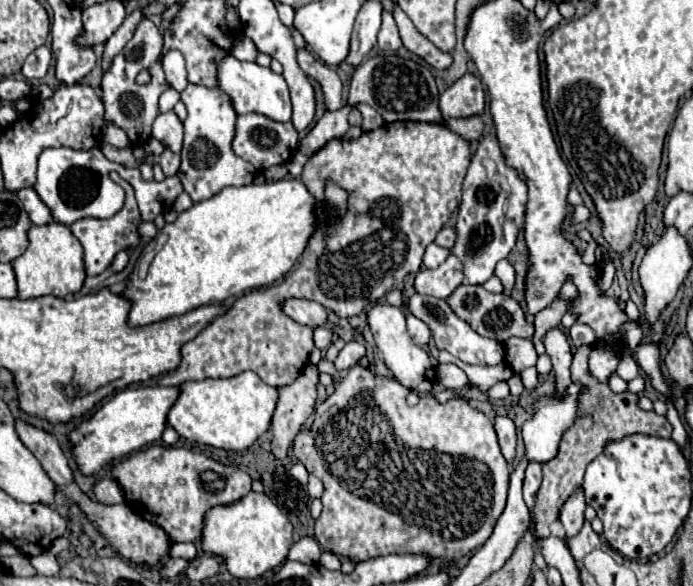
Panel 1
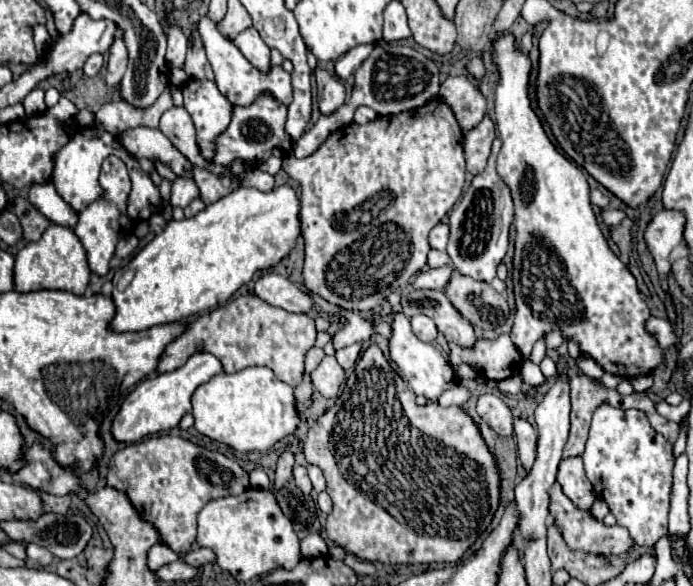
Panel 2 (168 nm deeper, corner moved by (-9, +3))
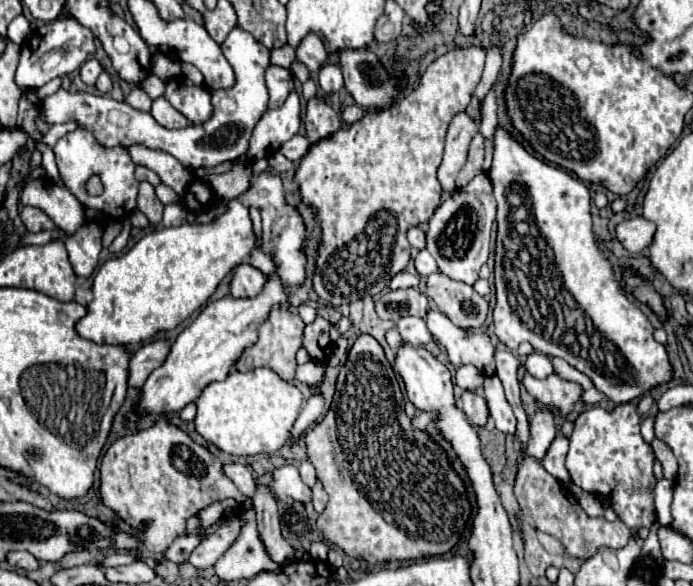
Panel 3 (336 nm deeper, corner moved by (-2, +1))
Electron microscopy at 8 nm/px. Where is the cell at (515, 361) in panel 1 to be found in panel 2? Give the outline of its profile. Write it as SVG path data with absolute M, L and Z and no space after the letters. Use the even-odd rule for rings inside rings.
M513 33L499 35L493 43L493 63L499 73L499 85L495 91L495 117L499 139L503 141L497 171L501 179L511 187L515 201L515 261L513 261L513 283L517 313L515 325L511 329L511 341L527 359L537 339L553 329L561 329L565 339L577 339L581 343L581 353L595 359L605 371L637 377L653 373L663 365L663 355L659 343L645 331L645 321L649 319L649 309L639 295L635 277L611 251L607 239L603 237L595 213L589 203L589 183L583 171L573 165L547 137L541 119L531 107L529 99L529 75L531 59L521 51L519 41Z

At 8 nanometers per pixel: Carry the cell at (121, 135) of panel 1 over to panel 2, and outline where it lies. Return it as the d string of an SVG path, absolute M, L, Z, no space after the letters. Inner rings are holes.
M135 127L127 129L119 135L121 145L133 155L133 157L147 157L147 159L159 159L179 175L179 177L191 177L193 165L173 147L173 143L159 131L151 127Z

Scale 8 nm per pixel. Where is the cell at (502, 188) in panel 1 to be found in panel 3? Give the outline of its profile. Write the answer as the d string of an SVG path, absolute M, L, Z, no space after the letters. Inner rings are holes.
M486 141L486 159L484 159L484 169L480 175L474 177L474 181L468 187L456 189L448 199L444 199L438 209L434 211L434 215L428 221L428 231L426 231L426 249L430 251L430 255L436 259L438 269L454 279L454 281L462 281L468 285L474 285L474 281L478 279L478 271L480 271L480 263L478 263L478 253L482 249L482 227L484 227L484 215L482 215L482 207L476 199L476 189L480 191L492 191L490 187L490 179L486 175L486 169L492 163L492 143Z

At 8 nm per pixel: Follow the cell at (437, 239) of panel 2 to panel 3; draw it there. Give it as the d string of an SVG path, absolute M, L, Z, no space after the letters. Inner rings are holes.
M412 227L412 229L408 231L408 241L410 241L412 247L424 249L424 247L426 247L426 233L424 233L422 229L418 229L418 227Z

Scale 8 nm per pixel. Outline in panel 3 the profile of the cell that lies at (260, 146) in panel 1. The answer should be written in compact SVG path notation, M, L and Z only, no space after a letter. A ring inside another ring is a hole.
M234 27L226 41L220 45L224 57L234 69L236 83L230 89L212 89L212 117L202 125L188 125L184 129L166 129L150 113L132 109L126 101L114 101L110 97L100 97L96 93L70 93L66 89L58 89L54 95L42 101L42 111L38 113L48 125L52 123L68 123L76 121L78 127L88 129L94 139L104 147L130 147L144 145L148 149L160 149L176 157L184 167L216 167L222 161L238 159L246 153L250 131L254 123L258 123L258 115L268 109L268 91L264 83L264 71L270 65L270 49L266 49L260 41L256 41L248 31Z

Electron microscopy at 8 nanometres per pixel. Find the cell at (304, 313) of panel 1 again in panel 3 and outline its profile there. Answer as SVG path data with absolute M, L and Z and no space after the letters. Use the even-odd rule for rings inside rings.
M240 263L232 269L230 293L232 297L250 297L262 289L264 275L250 263Z

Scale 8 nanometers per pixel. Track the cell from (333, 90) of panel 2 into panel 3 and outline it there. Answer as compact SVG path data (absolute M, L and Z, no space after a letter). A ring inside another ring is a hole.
M314 97L306 107L306 137L310 143L318 143L340 129L340 115L326 105L322 99Z

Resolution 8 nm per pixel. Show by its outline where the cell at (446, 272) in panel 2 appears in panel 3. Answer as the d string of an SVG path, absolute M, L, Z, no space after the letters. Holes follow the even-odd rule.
M402 271L398 275L394 275L388 283L390 289L406 289L406 287L418 287L418 277L408 273L408 271Z

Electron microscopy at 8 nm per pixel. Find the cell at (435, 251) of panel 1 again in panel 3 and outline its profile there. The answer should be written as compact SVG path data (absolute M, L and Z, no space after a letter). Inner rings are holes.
M422 249L422 251L416 253L414 267L416 267L416 271L418 271L420 277L428 277L430 273L436 273L438 271L438 265L434 263L434 257L426 249Z

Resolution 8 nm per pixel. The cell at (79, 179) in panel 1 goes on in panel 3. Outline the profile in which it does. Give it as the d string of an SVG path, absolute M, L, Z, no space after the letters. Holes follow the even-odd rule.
M74 129L66 133L56 145L54 145L56 163L60 169L60 177L64 185L72 191L72 195L86 207L94 207L98 211L104 211L106 217L122 221L126 215L126 201L134 193L138 195L138 181L134 179L134 163L130 159L128 149L124 147L102 147L94 135L86 129ZM92 175L104 177L104 195L88 195L86 181Z

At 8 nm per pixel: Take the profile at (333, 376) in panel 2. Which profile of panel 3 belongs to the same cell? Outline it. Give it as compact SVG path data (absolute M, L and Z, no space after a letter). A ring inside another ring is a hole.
M304 363L296 367L296 379L314 387L314 385L322 385L322 377L324 377L324 365L322 363Z

